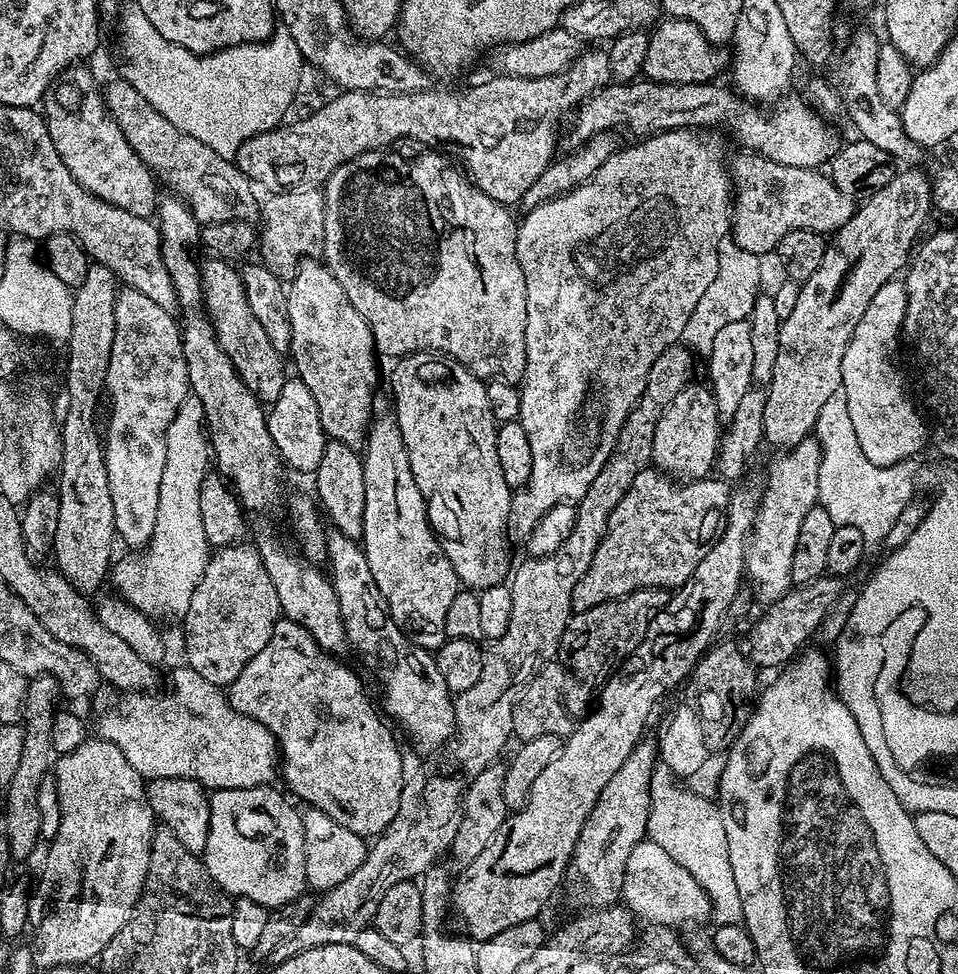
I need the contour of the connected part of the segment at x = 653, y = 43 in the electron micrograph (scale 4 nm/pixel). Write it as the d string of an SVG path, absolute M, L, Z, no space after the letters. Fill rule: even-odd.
M664 18L651 29L643 75L659 84L707 84L715 81L719 77L716 75L729 64L729 49L710 43L694 22Z

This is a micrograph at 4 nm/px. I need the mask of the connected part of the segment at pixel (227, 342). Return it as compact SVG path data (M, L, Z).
M208 258L208 261L203 261L200 270L200 285L203 288L202 307L208 317L208 321L212 324L212 329L216 331L216 337L222 346L222 350L226 350L230 362L236 367L236 373L242 378L244 385L256 395L256 399L261 404L271 406L282 394L282 386L286 379L284 360L282 355L270 346L270 341L266 338L261 323L258 322L257 318L254 318L250 302L246 298L243 277L237 269L235 272L232 268L234 268L233 265L226 259Z

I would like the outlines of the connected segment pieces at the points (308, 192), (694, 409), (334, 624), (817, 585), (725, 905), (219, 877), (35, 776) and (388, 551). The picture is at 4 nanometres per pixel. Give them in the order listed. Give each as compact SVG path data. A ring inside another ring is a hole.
M309 186L307 188L290 188L287 190L276 190L264 204L264 213L260 216L258 232L258 252L260 250L263 263L273 270L280 268L295 269L300 261L313 255L312 247L323 245L324 242L324 194L319 187Z
M696 383L686 385L666 406L652 439L652 464L684 482L703 480L715 469L722 435L722 421L711 387Z
M264 532L254 540L260 549L260 556L266 566L266 574L270 574L270 582L274 582L274 590L278 590L280 611L285 617L298 622L318 642L324 652L340 654L346 648L344 639L344 620L340 617L340 607L336 591L331 579L319 572L315 563L309 562L303 555L291 556L283 542L272 532Z
M825 574L812 584L793 587L782 597L767 605L760 616L760 621L752 628L746 643L746 655L757 669L785 667L805 647L808 639L815 637L820 623L835 606L839 596L846 589L846 584L839 576Z
M657 767L652 776L652 809L648 815L650 839L662 846L674 861L680 863L697 879L702 890L712 900L711 919L716 924L738 924L743 921L742 898L738 898L738 882L734 882L734 870L730 870L730 850L726 842L726 826L722 822L722 811L711 799L699 796L687 786L679 788L677 777L667 768Z
M276 786L215 789L208 802L210 834L206 838L206 846L202 853L204 868L222 891L233 898L258 902L269 910L281 908L306 892L304 818L301 809L296 809L297 805L283 791L281 792Z
M43 674L29 679L28 689L26 690L26 702L24 703L24 719L22 727L24 737L22 738L22 758L18 758L18 770L14 770L14 778L6 785L8 792L4 796L4 825L2 831L9 840L10 854L13 861L19 862L23 856L28 856L36 848L36 843L41 843L40 835L40 815L38 814L38 786L49 775L50 769L55 765L58 759L58 753L54 750L54 742L50 742L50 726L54 726L54 718L58 711L56 700L61 699L59 688L56 686L56 680L52 676Z
M377 415L368 425L366 443L362 448L362 459L365 470L366 506L362 547L366 554L366 562L370 562L370 574L374 574L374 582L378 582L378 590L382 590L382 598L386 598L388 615L404 632L404 637L420 648L435 650L444 645L446 639L446 613L454 594L462 590L460 579L454 574L454 566L450 566L450 558L440 545L440 538L432 531L432 523L428 521L428 505L422 498L418 486L414 482L414 474L410 470L408 451L402 442L400 427L395 415Z

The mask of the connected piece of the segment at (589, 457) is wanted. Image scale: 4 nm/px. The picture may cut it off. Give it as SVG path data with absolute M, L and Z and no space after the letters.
M679 128L676 132L658 132L641 139L639 142L636 142L633 148L621 147L587 182L580 184L574 190L570 190L558 198L542 202L537 208L527 209L523 213L525 215L524 221L522 219L519 221L516 230L516 253L518 254L518 262L522 266L522 278L526 278L526 358L528 359L524 367L524 375L518 384L520 394L519 422L522 430L526 430L526 438L530 438L530 454L532 455L532 473L528 479L528 487L517 491L512 498L512 519L510 524L514 529L515 535L517 532L520 538L527 538L532 533L534 526L538 522L538 518L542 518L542 514L546 514L546 510L550 510L559 504L579 502L586 494L586 490L590 490L590 482L594 482L594 478L598 478L602 466L616 448L616 439L626 422L626 418L632 413L632 407L640 401L640 396L646 390L648 379L650 378L650 366L654 366L654 362L658 362L660 355L668 348L673 347L681 339L686 322L689 321L690 314L694 312L694 306L698 305L698 302L701 301L702 294L709 289L710 282L714 281L714 278L717 277L719 244L729 235L732 222L734 185L730 179L729 169L726 167L726 160L724 164L724 144L716 136L719 135L712 130L699 132L690 128Z

